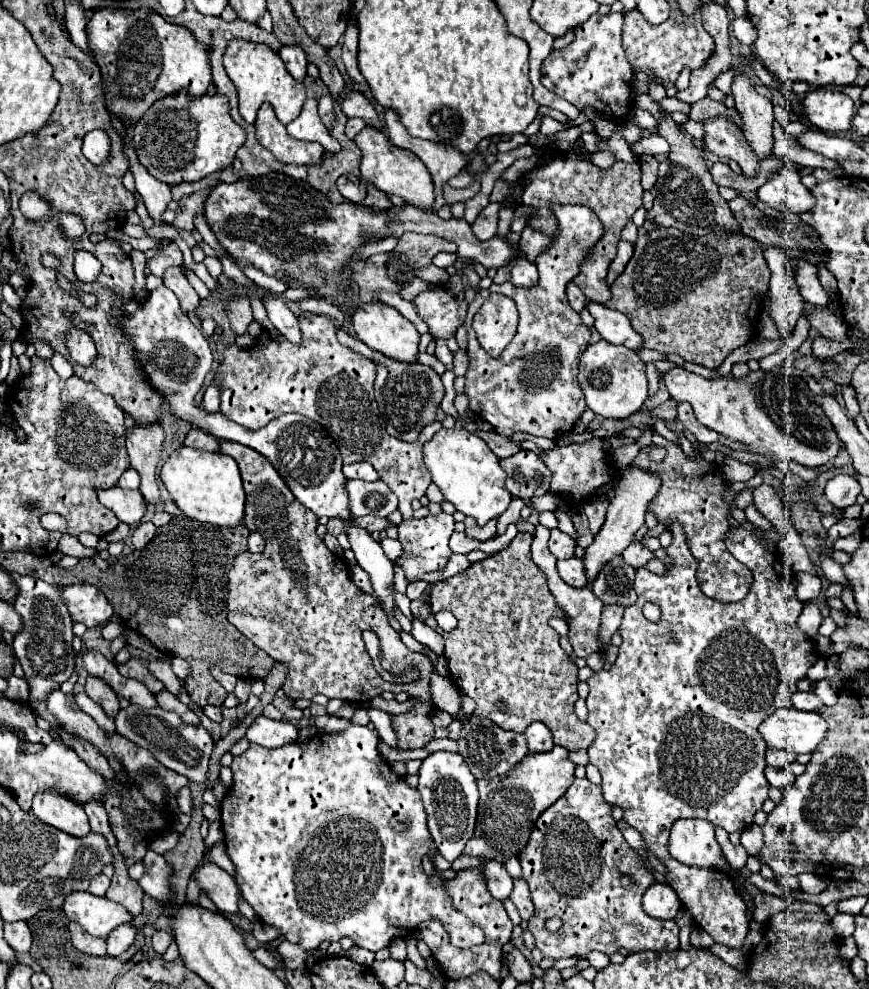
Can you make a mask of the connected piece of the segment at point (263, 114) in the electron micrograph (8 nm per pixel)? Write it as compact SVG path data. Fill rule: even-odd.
M264 103L256 117L256 137L280 163L286 165L318 165L324 159L324 149L318 143L298 141L288 135L286 127L274 115L274 109Z

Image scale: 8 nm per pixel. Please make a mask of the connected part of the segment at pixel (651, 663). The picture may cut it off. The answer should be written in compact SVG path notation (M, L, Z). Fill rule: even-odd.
M674 523L670 533L674 535L674 541L666 549L666 555L674 561L672 569L664 575L656 575L644 567L636 571L634 591L638 593L638 601L624 611L618 659L610 671L598 671L588 681L588 725L596 731L596 739L588 747L588 757L590 763L600 769L604 799L610 805L624 809L624 819L644 835L648 849L668 867L666 879L672 889L676 889L680 901L692 911L696 925L710 933L716 943L740 949L748 933L746 905L734 891L732 879L724 871L688 867L672 859L666 849L670 827L672 821L686 817L708 819L730 833L752 825L752 817L762 809L770 789L764 777L766 743L758 733L758 725L776 709L792 707L796 681L806 677L808 667L818 659L818 651L810 643L810 637L796 627L804 603L796 597L796 589L790 583L786 587L786 574L780 575L774 545L782 537L776 529L758 529L768 545L762 545L754 537L750 523L730 529L730 553L754 573L748 595L738 603L722 603L702 593L696 581L698 565L688 551L684 531ZM644 603L656 603L662 609L658 623L644 617ZM670 633L676 635L676 641Z

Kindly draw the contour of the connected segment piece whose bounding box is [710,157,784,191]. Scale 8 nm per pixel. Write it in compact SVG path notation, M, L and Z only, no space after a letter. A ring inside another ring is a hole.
M780 157L762 159L760 175L758 175L756 179L744 179L742 175L734 173L728 163L722 163L722 161L716 161L716 163L712 165L710 173L712 173L716 185L726 185L726 187L732 187L732 189L736 189L736 191L756 191L756 189L768 179L768 171L774 169L774 167L778 167L778 165L784 165L784 159L780 159Z

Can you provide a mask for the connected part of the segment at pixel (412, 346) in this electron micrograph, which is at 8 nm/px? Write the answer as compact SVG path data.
M368 303L368 305L362 305L352 315L352 327L356 331L356 337L360 341L364 341L370 349L374 349L374 351L378 351L378 353L382 353L382 355L386 355L390 359L402 361L402 363L416 363L418 361L420 333L394 307L388 307L384 303Z

